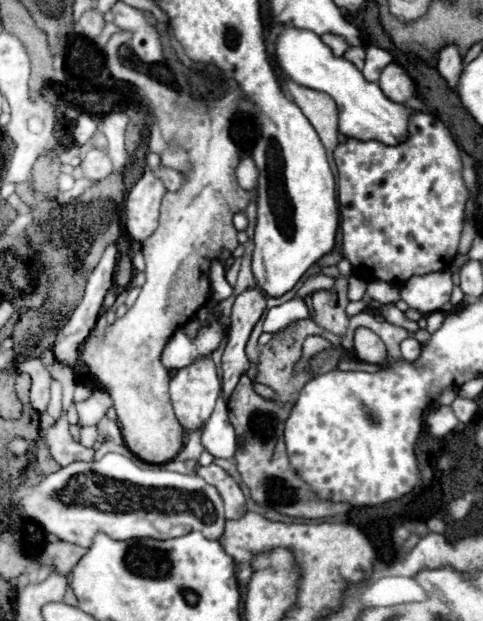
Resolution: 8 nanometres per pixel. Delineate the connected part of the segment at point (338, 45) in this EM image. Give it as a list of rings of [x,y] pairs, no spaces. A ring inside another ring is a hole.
[[[324,34],[322,40],[332,48],[332,52],[336,52],[336,56],[342,56],[348,50],[348,42],[342,36],[336,34]]]

